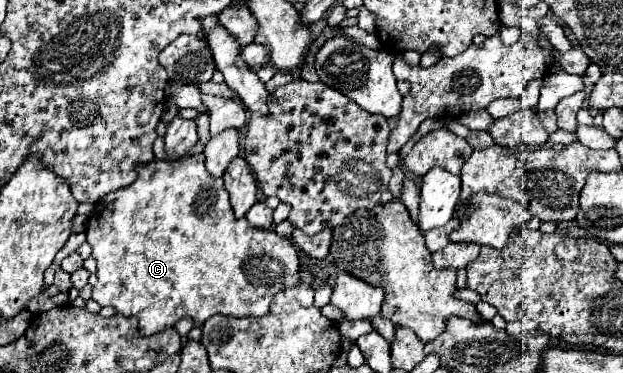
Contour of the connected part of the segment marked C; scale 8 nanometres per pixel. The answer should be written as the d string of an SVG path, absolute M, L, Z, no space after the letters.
M197 154L187 160L151 160L147 164L137 164L137 180L125 188L119 188L115 192L109 192L103 196L103 200L97 204L95 216L91 218L85 234L87 234L87 244L93 248L91 256L97 260L97 284L93 286L93 300L99 302L101 306L115 306L119 314L123 316L135 316L139 320L139 332L143 336L157 334L165 328L175 326L177 320L191 316L195 318L197 324L203 324L207 318L213 314L231 314L231 316L265 316L269 312L269 304L273 296L279 290L293 288L299 284L299 258L297 258L297 248L289 238L281 238L275 230L255 230L255 226L249 226L245 218L235 218L231 214L231 204L227 198L227 190L223 186L223 178L211 178L205 170L205 156Z

